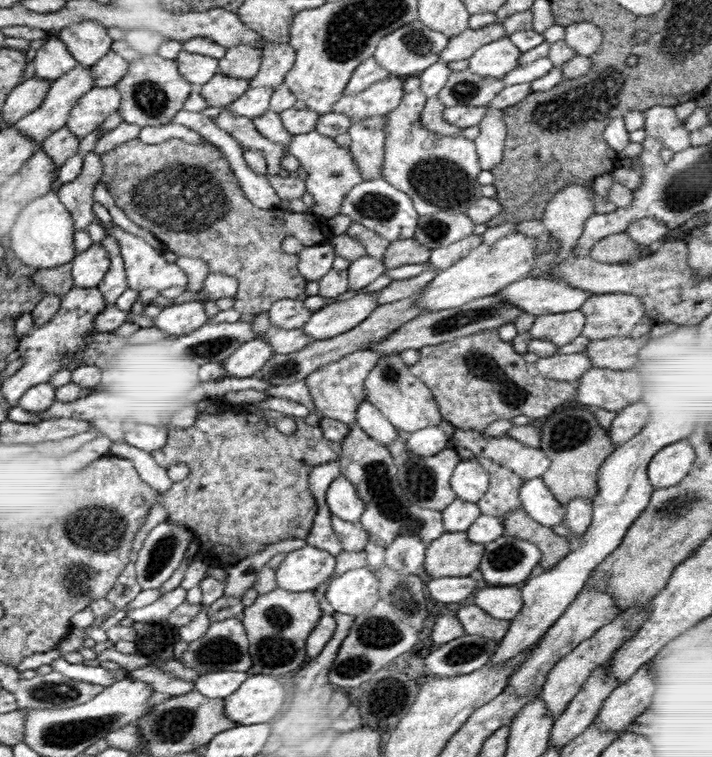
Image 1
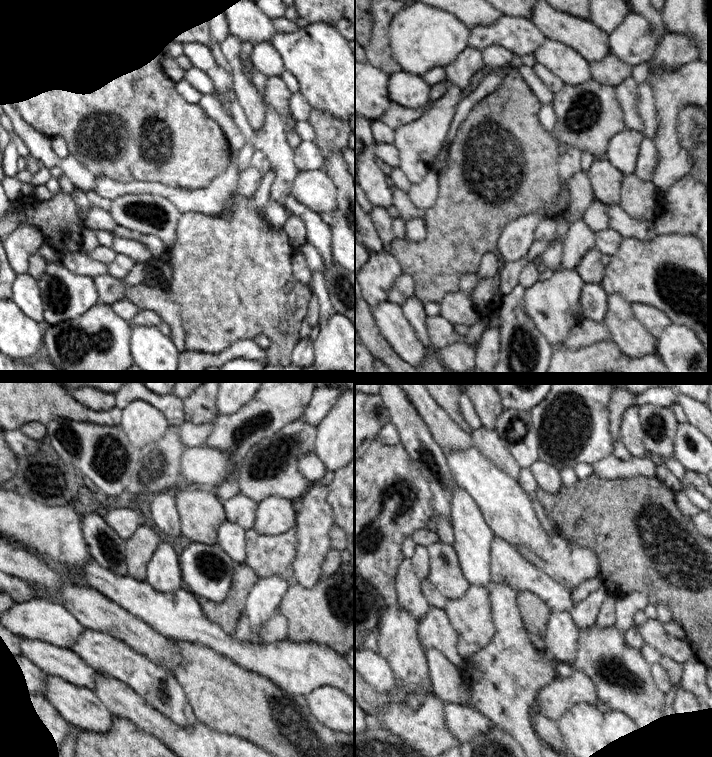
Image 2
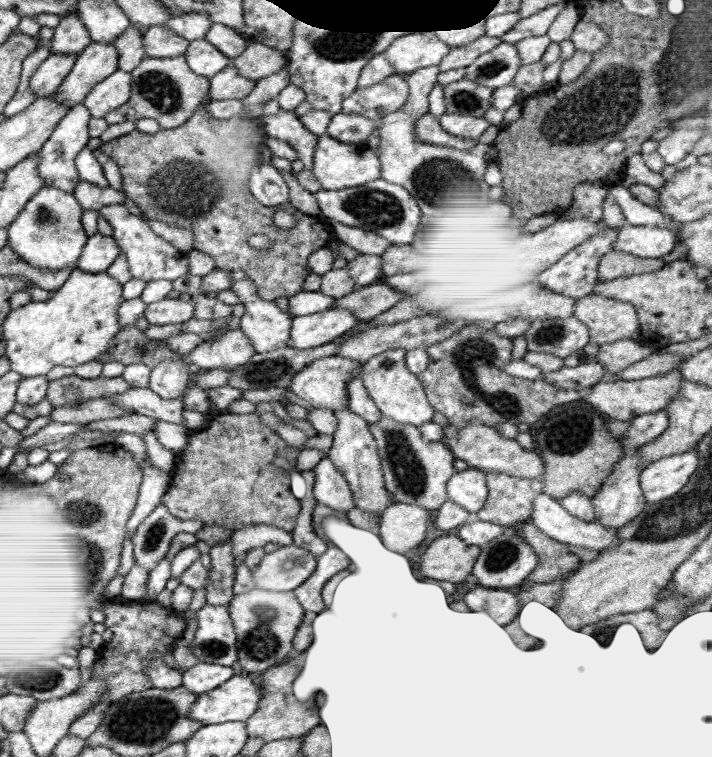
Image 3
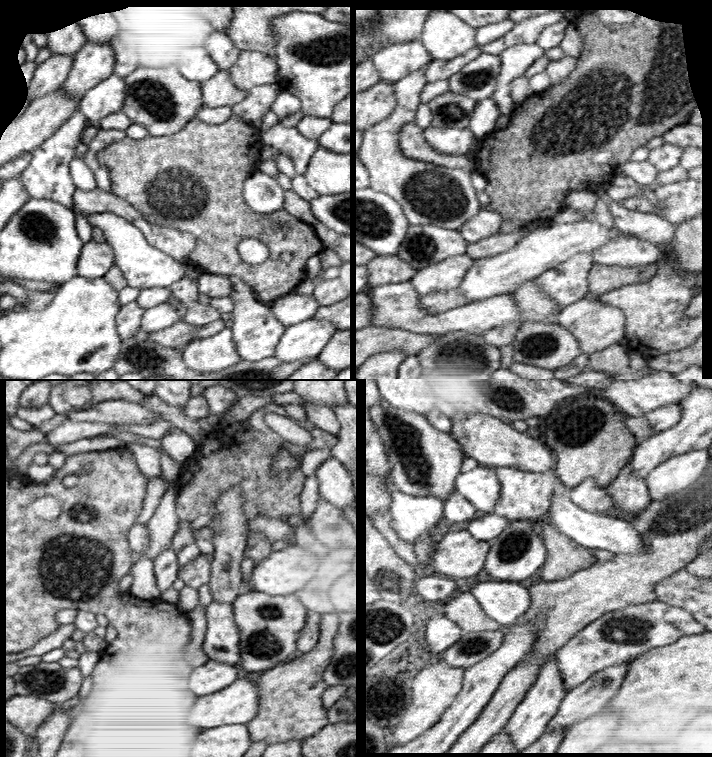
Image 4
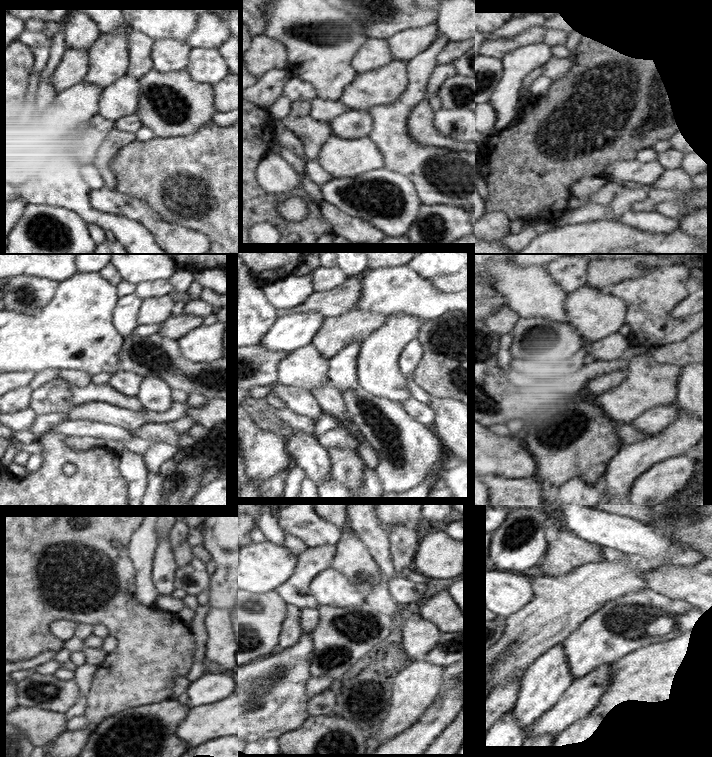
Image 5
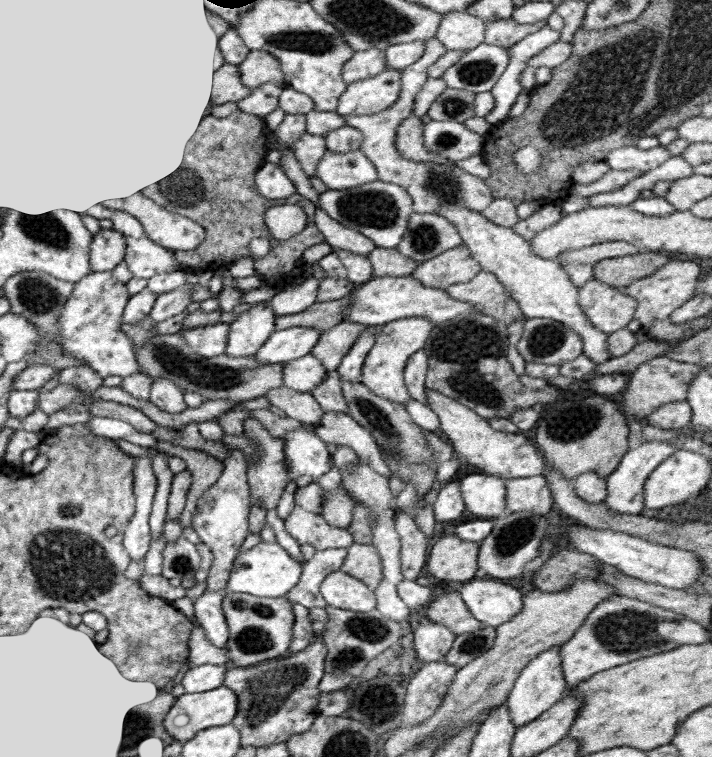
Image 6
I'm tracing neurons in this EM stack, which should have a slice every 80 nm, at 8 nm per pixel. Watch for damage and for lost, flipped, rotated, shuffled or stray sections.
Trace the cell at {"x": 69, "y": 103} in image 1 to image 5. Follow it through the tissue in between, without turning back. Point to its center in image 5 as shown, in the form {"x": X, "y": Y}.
{"x": 109, "y": 59}

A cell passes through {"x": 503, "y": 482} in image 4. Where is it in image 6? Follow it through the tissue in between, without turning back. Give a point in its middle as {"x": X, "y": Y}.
{"x": 533, "y": 493}

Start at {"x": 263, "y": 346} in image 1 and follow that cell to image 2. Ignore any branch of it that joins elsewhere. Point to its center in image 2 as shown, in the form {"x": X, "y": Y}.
{"x": 347, "y": 251}

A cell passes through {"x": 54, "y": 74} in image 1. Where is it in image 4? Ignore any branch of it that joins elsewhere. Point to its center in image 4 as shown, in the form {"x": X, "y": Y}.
{"x": 66, "y": 37}

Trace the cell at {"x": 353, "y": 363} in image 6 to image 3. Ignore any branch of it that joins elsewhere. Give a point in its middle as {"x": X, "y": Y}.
{"x": 359, "y": 401}

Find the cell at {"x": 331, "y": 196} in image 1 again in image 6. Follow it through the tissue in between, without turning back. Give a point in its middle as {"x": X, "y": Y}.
{"x": 336, "y": 171}

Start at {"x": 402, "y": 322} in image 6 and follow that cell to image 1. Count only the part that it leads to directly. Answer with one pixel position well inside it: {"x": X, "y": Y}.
{"x": 408, "y": 405}

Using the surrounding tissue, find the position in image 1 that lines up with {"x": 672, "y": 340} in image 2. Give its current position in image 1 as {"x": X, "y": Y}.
{"x": 389, "y": 57}

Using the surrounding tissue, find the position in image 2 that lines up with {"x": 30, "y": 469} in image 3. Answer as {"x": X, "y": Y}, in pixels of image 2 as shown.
{"x": 187, "y": 76}

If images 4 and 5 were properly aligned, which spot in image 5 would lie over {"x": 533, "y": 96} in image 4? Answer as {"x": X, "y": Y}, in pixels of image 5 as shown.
{"x": 538, "y": 98}

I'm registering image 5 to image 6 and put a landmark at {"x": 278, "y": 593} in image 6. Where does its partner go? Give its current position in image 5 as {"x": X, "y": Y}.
{"x": 266, "y": 590}

